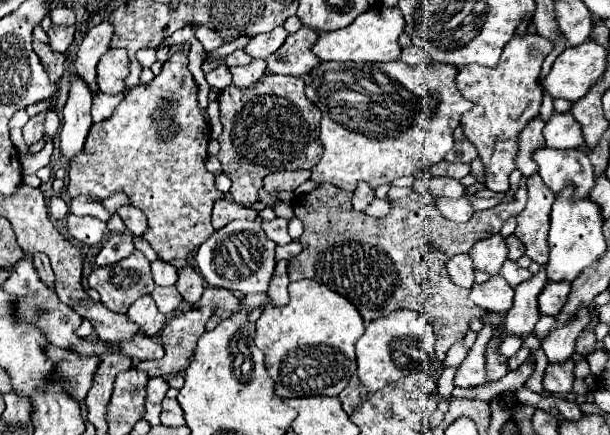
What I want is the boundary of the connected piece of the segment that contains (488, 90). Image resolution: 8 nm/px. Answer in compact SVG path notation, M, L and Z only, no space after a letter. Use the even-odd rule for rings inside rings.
M535 33L515 35L505 45L503 55L501 55L497 67L493 67L491 71L483 71L483 67L479 67L479 65L465 65L457 73L457 89L461 91L461 95L465 99L473 101L473 105L475 105L471 111L467 111L461 117L461 125L463 125L465 137L477 147L479 157L483 159L483 165L485 165L485 185L491 191L507 191L509 189L509 175L517 167L515 165L517 135L525 129L525 123L529 123L529 119L535 119L539 115L541 97L543 97L543 89L539 87L539 73L541 73L541 63L545 61L545 57L551 51L553 51L553 45L547 39L541 39Z

